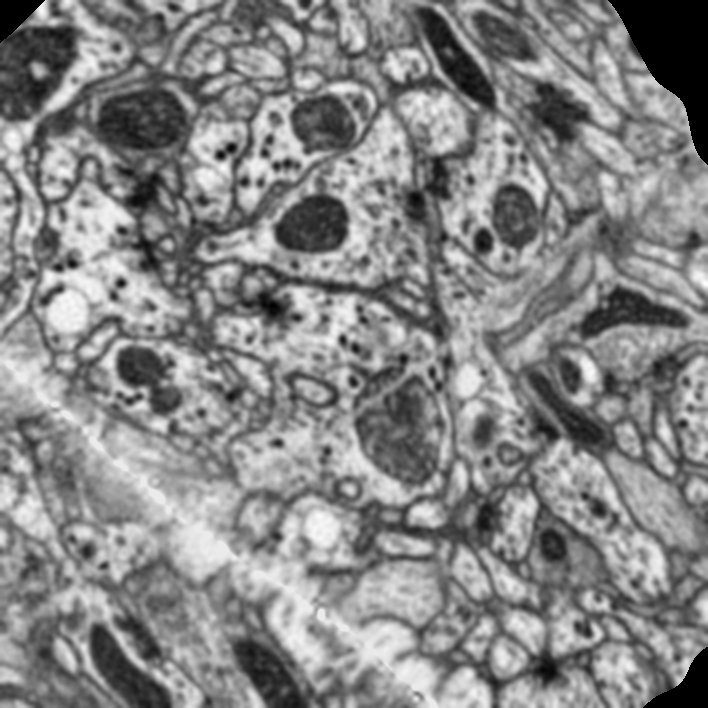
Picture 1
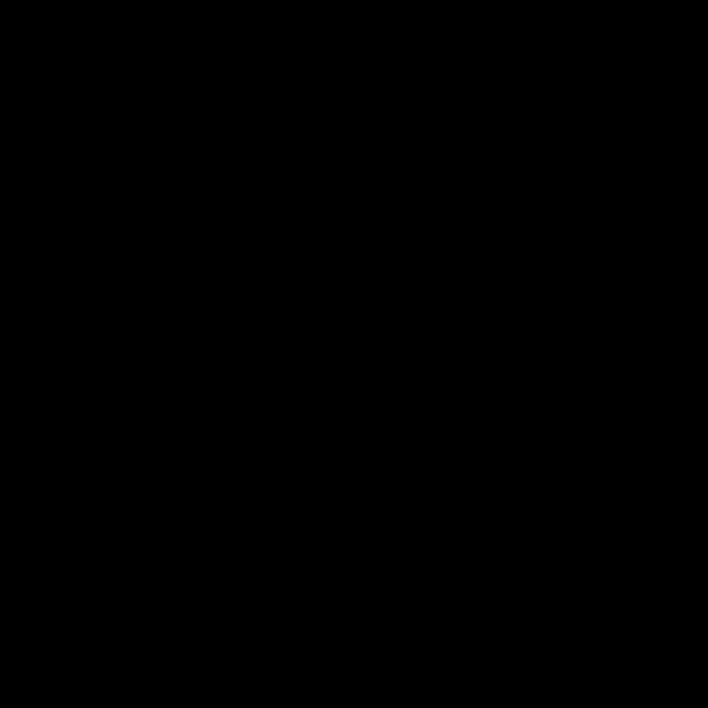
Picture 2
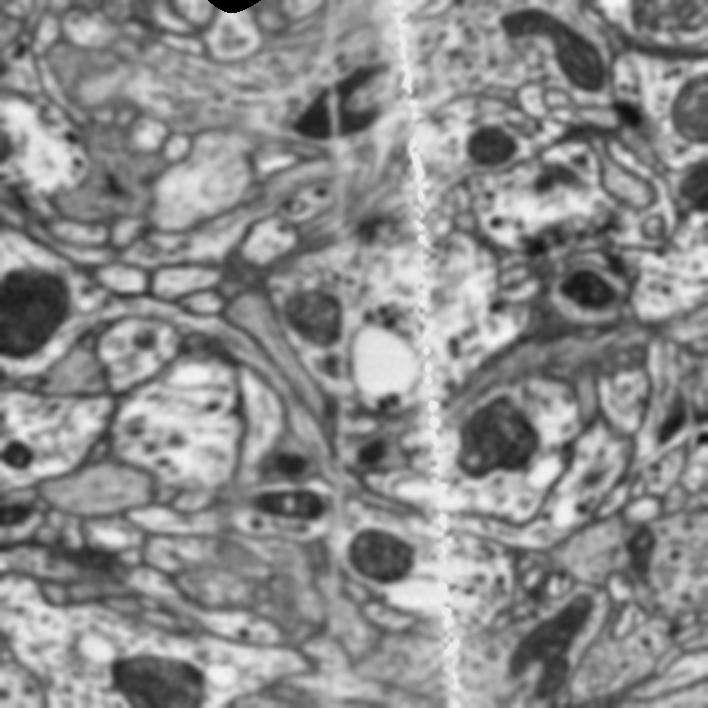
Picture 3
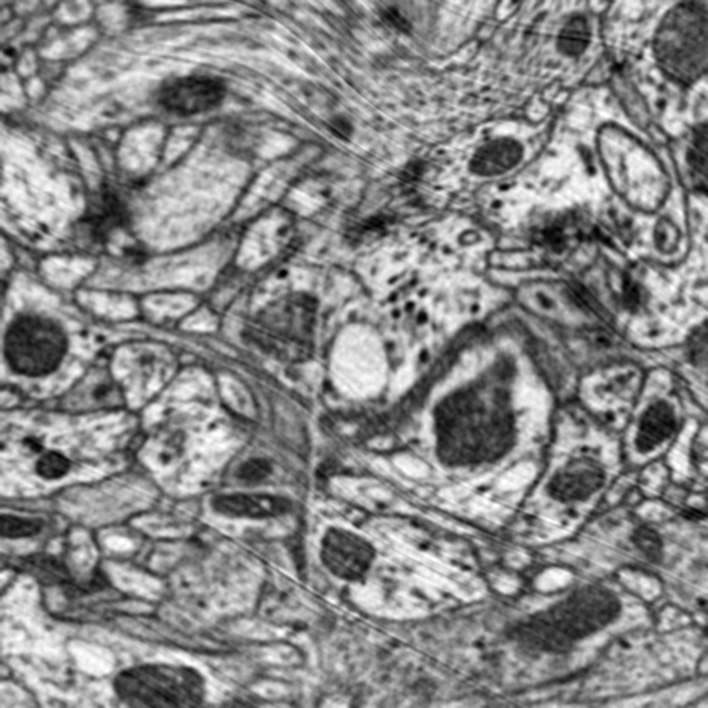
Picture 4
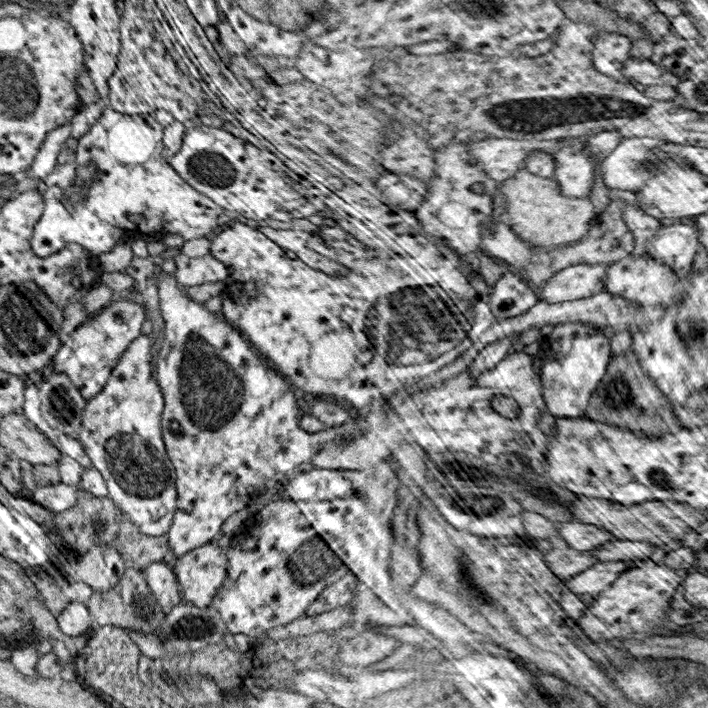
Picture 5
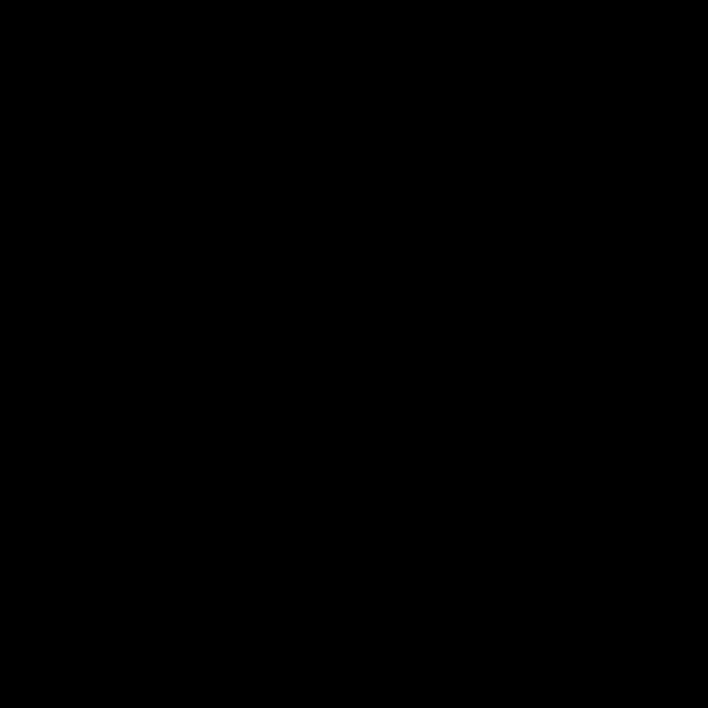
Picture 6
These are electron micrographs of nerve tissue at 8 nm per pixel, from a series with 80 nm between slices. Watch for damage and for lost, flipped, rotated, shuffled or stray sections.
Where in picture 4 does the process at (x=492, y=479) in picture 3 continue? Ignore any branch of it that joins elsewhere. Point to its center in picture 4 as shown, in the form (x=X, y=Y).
(x=466, y=461)

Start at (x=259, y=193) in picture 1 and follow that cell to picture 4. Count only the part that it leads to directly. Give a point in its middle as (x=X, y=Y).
(x=584, y=458)

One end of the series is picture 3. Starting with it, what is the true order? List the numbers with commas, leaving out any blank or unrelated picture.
3, 4, 5, 1

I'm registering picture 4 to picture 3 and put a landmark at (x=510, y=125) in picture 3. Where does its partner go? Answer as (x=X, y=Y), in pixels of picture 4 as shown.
(x=513, y=135)

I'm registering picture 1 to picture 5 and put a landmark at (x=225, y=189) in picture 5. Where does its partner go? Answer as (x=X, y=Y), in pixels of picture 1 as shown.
(x=169, y=363)

